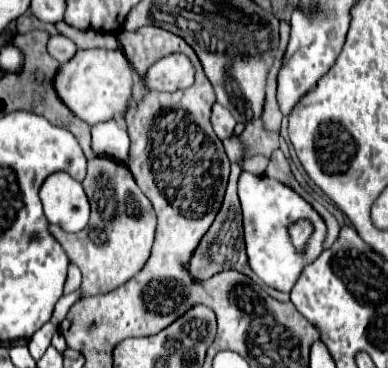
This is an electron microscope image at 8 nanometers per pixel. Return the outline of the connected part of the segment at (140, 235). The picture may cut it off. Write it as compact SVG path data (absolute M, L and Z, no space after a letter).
M93 157L87 161L83 189L91 205L87 227L79 233L67 233L61 227L51 225L51 233L63 245L69 261L81 269L83 297L91 297L97 293L109 293L121 283L127 283L127 279L143 267L153 245L155 211L137 187L127 165L117 165L117 161L109 157Z

